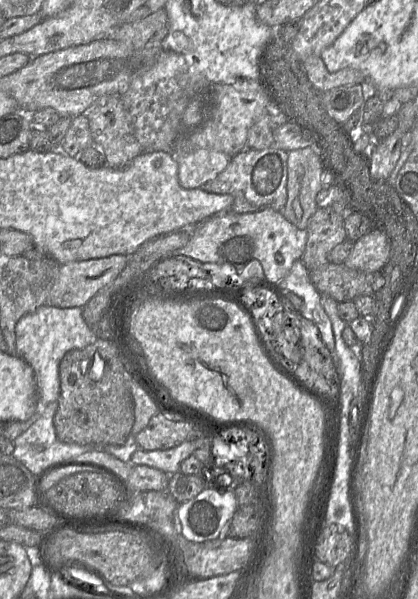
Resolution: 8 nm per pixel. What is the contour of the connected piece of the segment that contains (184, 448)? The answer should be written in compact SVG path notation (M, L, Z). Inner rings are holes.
M186 440L168 450L147 451L139 448L130 459L132 465L146 465L160 469L168 475L180 471L181 463L194 452L195 440Z

